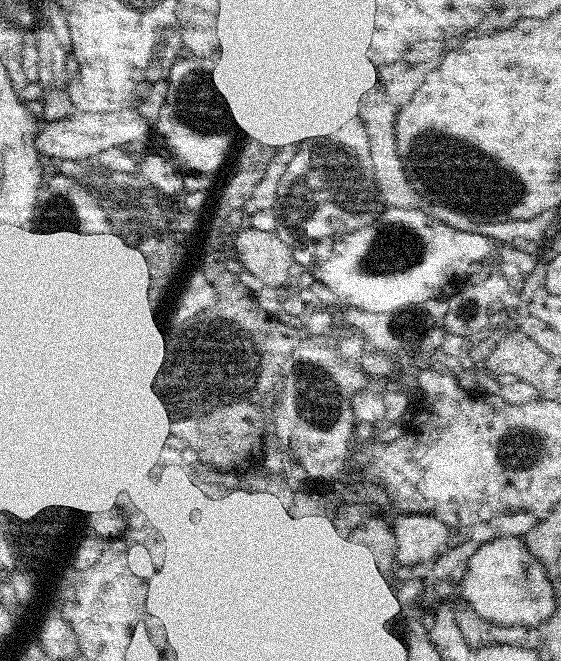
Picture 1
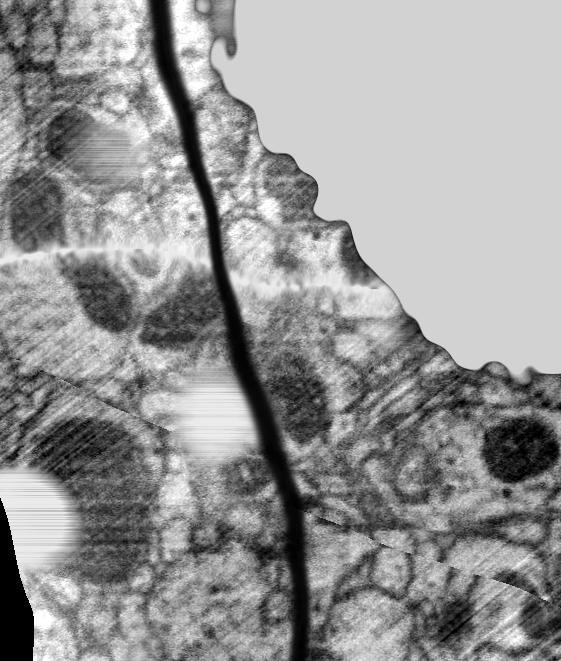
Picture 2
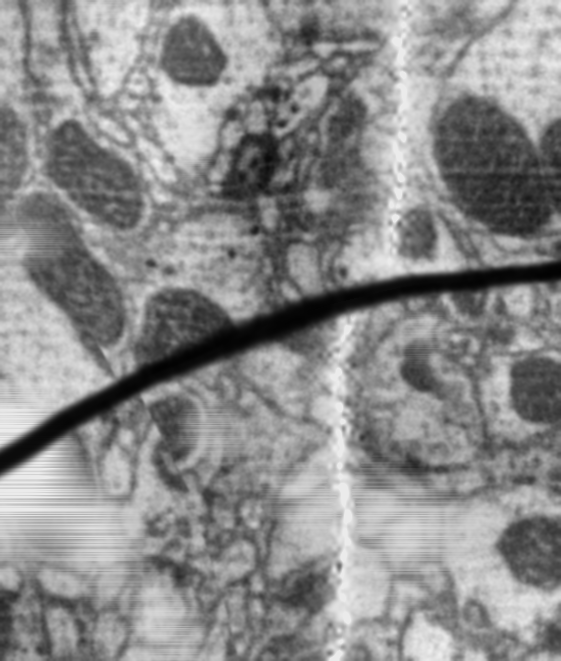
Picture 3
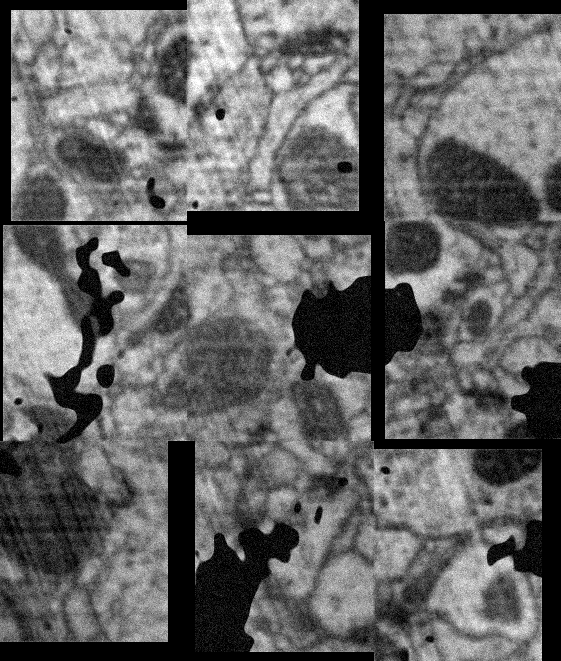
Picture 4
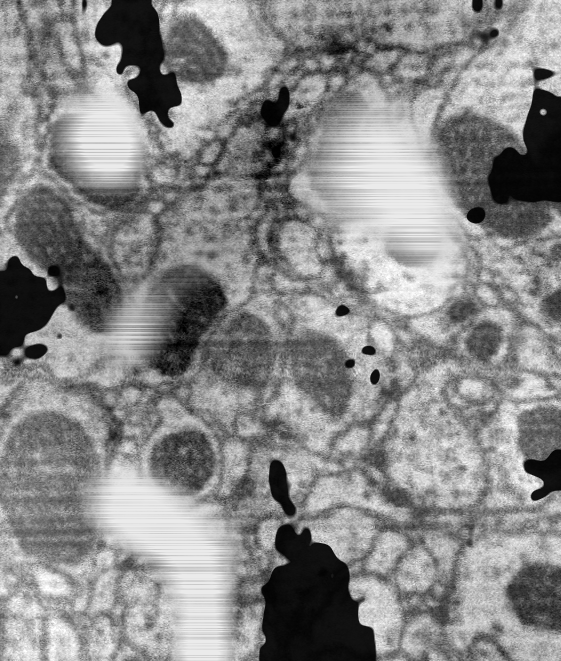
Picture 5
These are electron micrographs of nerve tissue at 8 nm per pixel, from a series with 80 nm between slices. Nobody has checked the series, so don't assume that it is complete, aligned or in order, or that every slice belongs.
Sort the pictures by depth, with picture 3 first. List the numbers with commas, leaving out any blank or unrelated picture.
3, 5, 2, 4, 1

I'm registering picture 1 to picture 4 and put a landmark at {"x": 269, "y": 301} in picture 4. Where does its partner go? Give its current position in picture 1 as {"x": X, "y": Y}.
{"x": 259, "y": 300}

